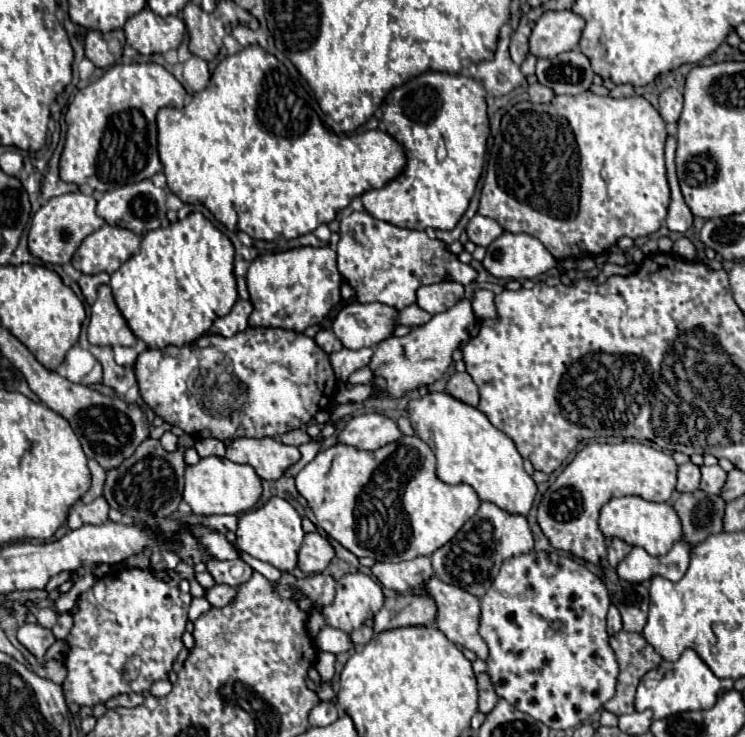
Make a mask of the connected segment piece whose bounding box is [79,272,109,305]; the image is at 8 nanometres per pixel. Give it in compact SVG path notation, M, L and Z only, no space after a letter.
M99 272L99 274L93 274L93 276L81 276L79 278L79 286L81 286L81 292L85 296L85 300L89 305L92 305L97 298L97 288L101 284L109 284L109 274L105 272Z

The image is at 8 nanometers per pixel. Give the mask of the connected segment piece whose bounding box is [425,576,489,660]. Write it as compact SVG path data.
M429 578L425 582L427 586L427 594L435 600L437 604L437 628L455 644L461 644L463 648L471 650L477 654L477 658L481 660L487 660L489 656L489 648L485 644L485 640L479 636L479 598L457 588L457 586L451 586L451 584L445 584L441 582L439 578Z

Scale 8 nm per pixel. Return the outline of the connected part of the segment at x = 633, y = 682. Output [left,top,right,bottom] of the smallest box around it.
[605,630,663,716]

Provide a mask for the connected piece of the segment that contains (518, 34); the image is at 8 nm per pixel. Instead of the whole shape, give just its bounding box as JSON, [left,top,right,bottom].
[511,18,531,66]

